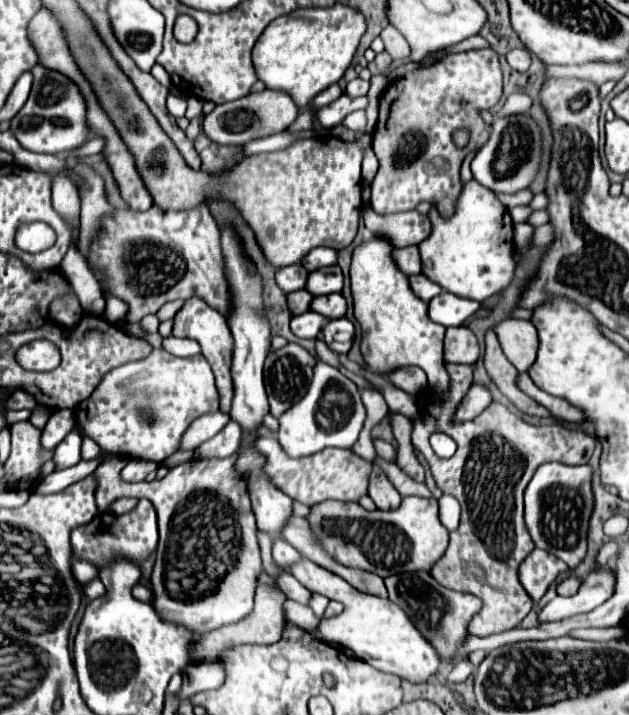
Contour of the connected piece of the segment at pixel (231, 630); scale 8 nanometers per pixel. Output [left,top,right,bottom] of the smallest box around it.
[191,583,287,663]

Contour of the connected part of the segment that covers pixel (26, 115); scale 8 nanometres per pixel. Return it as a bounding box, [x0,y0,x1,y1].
[11,63,89,153]

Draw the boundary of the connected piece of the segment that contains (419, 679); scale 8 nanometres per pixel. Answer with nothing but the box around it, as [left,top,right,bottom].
[291,559,441,683]

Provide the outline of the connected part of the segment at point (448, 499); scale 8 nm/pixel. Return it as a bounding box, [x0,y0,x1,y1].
[439,495,459,531]

